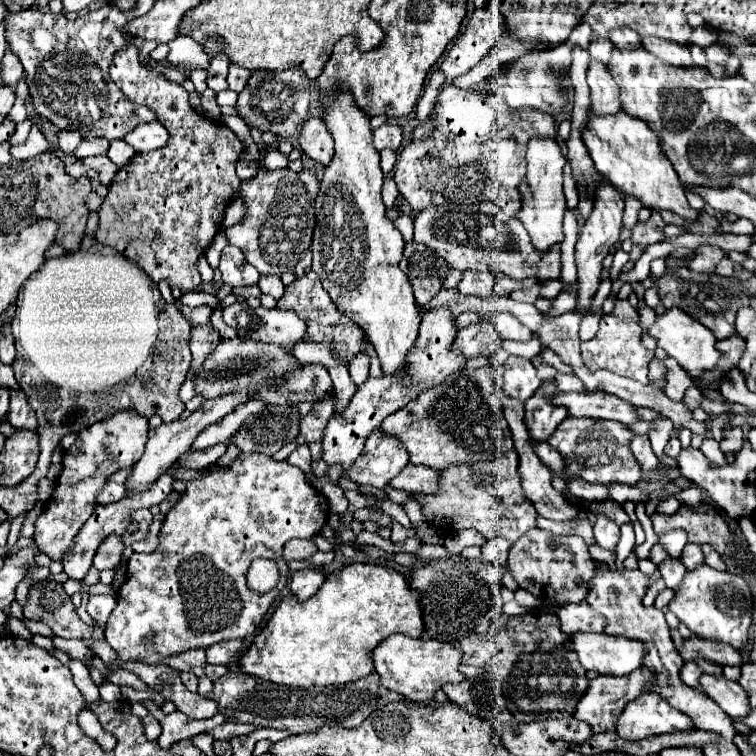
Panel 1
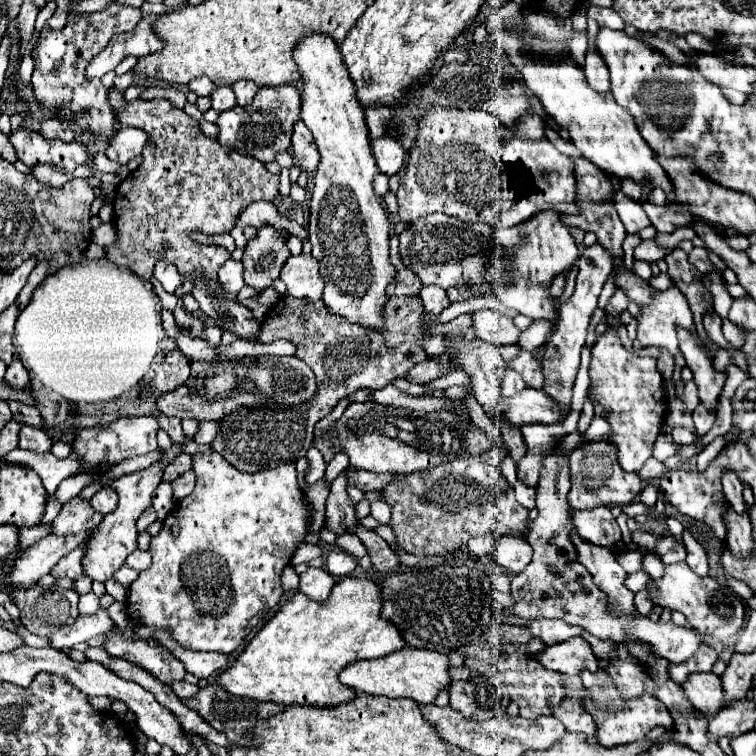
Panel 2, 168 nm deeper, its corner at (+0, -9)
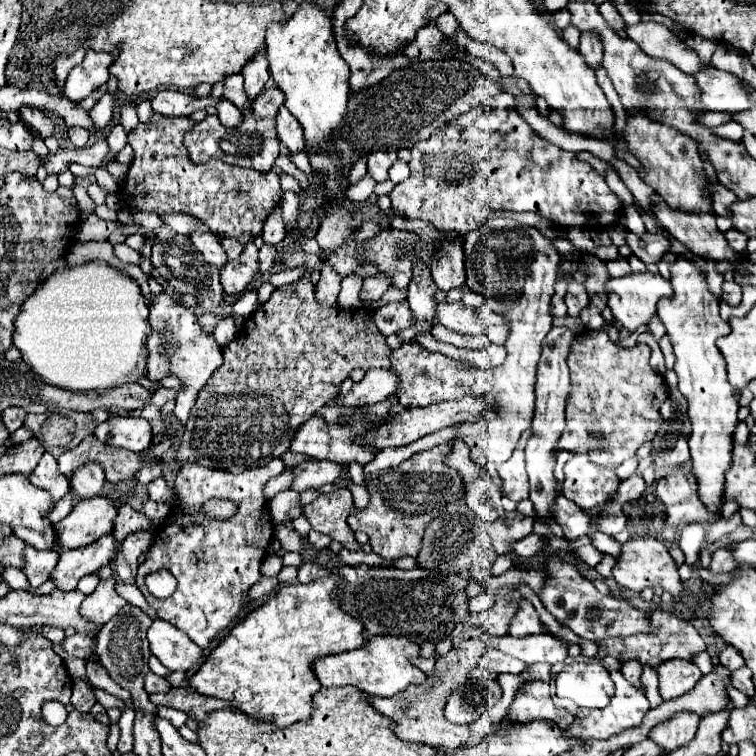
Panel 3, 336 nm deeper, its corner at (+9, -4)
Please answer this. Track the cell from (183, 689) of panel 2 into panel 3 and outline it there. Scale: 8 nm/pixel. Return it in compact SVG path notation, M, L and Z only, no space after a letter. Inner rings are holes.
M147 673L145 675L145 691L151 695L151 693L167 693L171 691L171 683L165 679L165 677L159 677L155 673Z

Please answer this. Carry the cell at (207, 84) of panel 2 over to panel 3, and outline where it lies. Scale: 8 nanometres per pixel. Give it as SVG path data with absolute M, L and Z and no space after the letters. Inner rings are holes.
M227 75L223 79L223 95L229 97L239 109L247 109L249 107L249 99L243 91L243 79L237 75Z

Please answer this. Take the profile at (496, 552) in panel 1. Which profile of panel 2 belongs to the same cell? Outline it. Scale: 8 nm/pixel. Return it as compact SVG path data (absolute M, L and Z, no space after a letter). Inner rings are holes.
M500 536L496 540L494 558L498 564L502 564L510 574L522 572L526 564L530 564L530 544L526 544L526 538L516 536Z

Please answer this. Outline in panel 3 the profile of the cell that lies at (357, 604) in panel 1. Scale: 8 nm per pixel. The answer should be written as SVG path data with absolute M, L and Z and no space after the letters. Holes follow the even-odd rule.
M331 573L317 583L283 585L277 595L235 625L191 677L189 687L203 695L227 699L243 713L271 719L279 727L309 719L313 695L321 689L313 671L315 659L367 643L363 625L331 597L343 585L341 581L339 573Z

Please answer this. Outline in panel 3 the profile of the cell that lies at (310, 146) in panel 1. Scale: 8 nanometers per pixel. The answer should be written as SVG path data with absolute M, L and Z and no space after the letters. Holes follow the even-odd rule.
M281 107L277 113L277 135L281 139L281 143L291 151L291 153L299 153L303 151L303 129L299 125L299 121L285 109Z

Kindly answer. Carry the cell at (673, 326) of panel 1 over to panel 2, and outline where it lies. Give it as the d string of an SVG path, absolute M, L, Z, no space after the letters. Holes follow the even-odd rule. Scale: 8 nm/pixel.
M670 286L668 290L654 292L654 300L648 306L640 308L638 320L638 340L642 346L658 344L670 354L678 350L676 328L686 328L696 336L696 326L692 320L692 310L688 308L686 296L676 288Z

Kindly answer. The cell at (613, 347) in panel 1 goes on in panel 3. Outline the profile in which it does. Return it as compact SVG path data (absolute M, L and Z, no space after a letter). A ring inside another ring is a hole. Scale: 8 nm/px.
M593 331L585 339L575 339L569 353L569 371L571 371L571 391L567 399L567 427L561 435L557 449L569 449L575 453L609 453L615 463L631 457L645 443L655 439L661 427L659 407L667 399L667 385L663 375L655 373L649 367L649 345L635 345L633 349L621 349L609 341L605 331Z

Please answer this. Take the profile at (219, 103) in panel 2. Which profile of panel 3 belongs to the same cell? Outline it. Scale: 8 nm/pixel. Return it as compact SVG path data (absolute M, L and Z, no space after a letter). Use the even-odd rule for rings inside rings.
M221 97L215 107L217 107L217 115L225 127L237 127L241 123L241 111L229 99Z

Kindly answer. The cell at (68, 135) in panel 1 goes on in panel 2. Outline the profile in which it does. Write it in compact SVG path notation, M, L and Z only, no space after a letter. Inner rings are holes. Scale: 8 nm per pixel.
M48 118L40 124L40 134L44 138L60 138L62 142L72 142L74 140L74 132L70 128L70 124L56 120L56 118Z

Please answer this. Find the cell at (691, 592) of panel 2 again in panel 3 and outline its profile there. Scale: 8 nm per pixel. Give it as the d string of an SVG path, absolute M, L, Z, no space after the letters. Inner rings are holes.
M631 537L625 545L623 545L623 553L621 553L621 559L617 561L617 565L613 567L613 579L635 591L635 593L641 593L643 589L651 587L661 587L665 591L669 591L675 599L683 599L685 595L691 595L687 589L685 589L685 583L681 581L679 573L677 573L677 565L673 561L673 557L669 555L665 543L661 543L659 539L655 537Z

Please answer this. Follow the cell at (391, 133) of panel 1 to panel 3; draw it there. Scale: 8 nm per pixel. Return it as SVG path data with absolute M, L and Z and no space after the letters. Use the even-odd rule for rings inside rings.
M373 151L367 157L367 173L377 181L387 179L387 169L397 161L397 155L393 151Z

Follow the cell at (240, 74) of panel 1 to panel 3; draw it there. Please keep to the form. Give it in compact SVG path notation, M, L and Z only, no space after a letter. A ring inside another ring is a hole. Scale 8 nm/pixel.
M259 53L253 57L251 63L247 63L241 71L243 79L245 79L245 93L249 99L253 99L253 95L257 95L265 83L269 81L269 65L267 65L267 55Z

